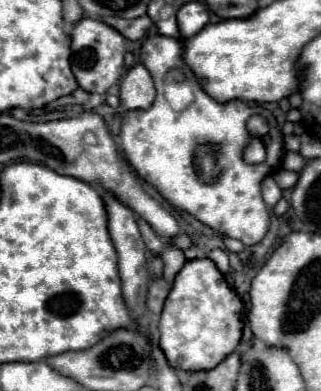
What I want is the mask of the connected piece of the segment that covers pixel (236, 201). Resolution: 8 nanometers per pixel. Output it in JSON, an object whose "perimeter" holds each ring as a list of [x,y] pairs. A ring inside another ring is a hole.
{"perimeter":[[[161,34],[149,36],[141,46],[141,62],[153,76],[157,98],[147,110],[125,112],[119,138],[127,160],[141,178],[161,192],[171,206],[187,210],[203,224],[217,230],[219,236],[237,238],[245,246],[261,242],[269,228],[269,208],[261,198],[259,184],[273,172],[273,168],[281,164],[285,154],[283,136],[277,124],[273,124],[269,132],[265,162],[245,164],[241,150],[251,138],[245,126],[249,116],[271,116],[271,112],[259,104],[247,104],[243,100],[219,104],[209,98],[195,82],[197,78],[193,72],[185,66],[181,58],[181,42],[175,38]],[[203,144],[213,146],[215,166],[219,172],[213,182],[205,182],[195,166],[195,150]]]}

